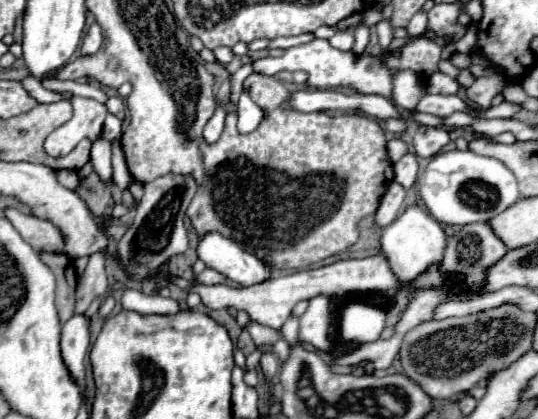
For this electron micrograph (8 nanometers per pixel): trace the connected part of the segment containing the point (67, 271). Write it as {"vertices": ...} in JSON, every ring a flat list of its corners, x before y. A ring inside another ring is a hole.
{"vertices":[[40,253,40,259,56,275,56,307,58,311,74,311,74,289,76,289,76,267,74,261,64,253]]}

